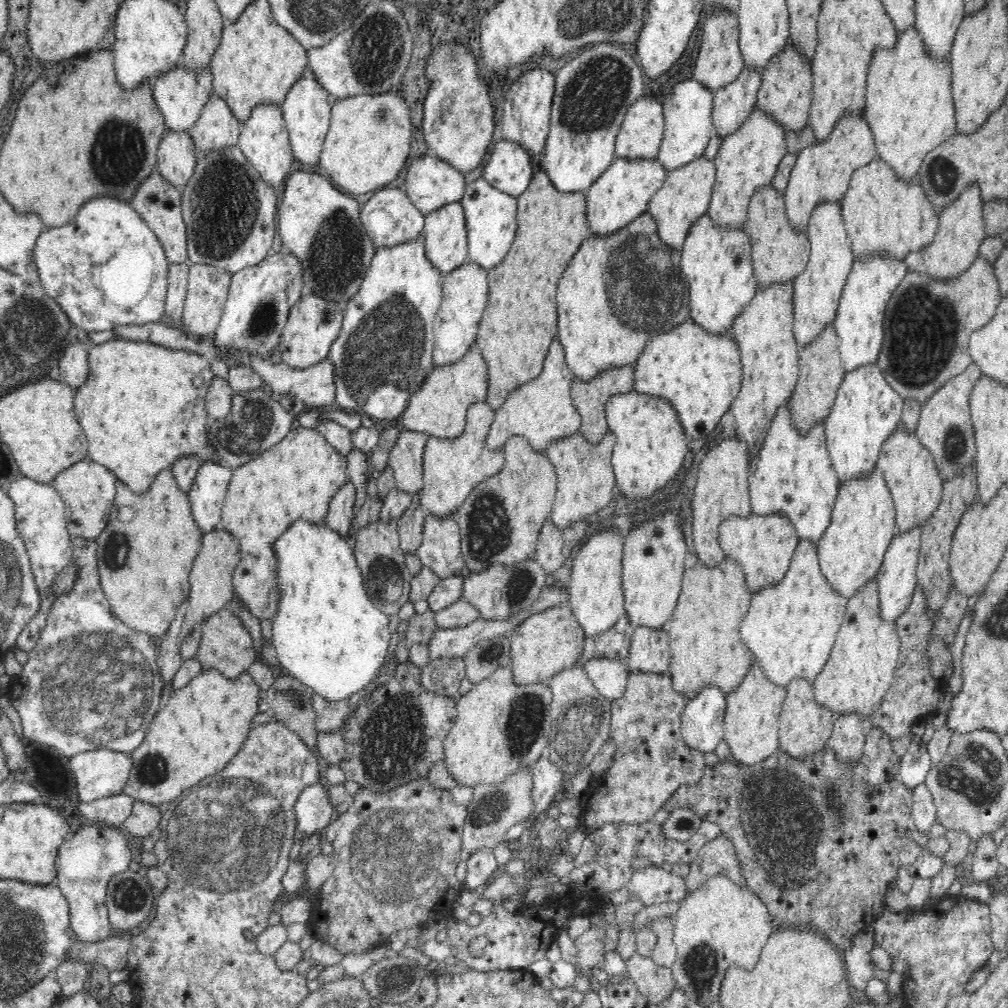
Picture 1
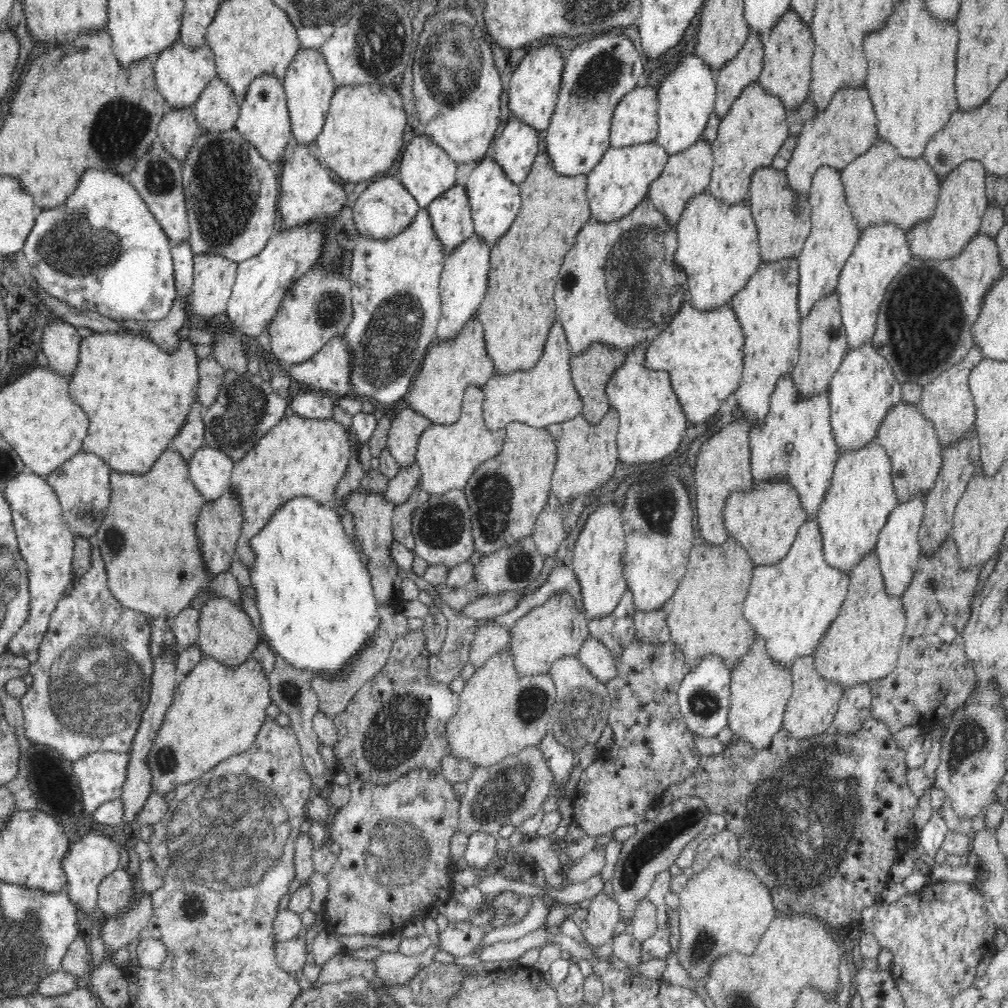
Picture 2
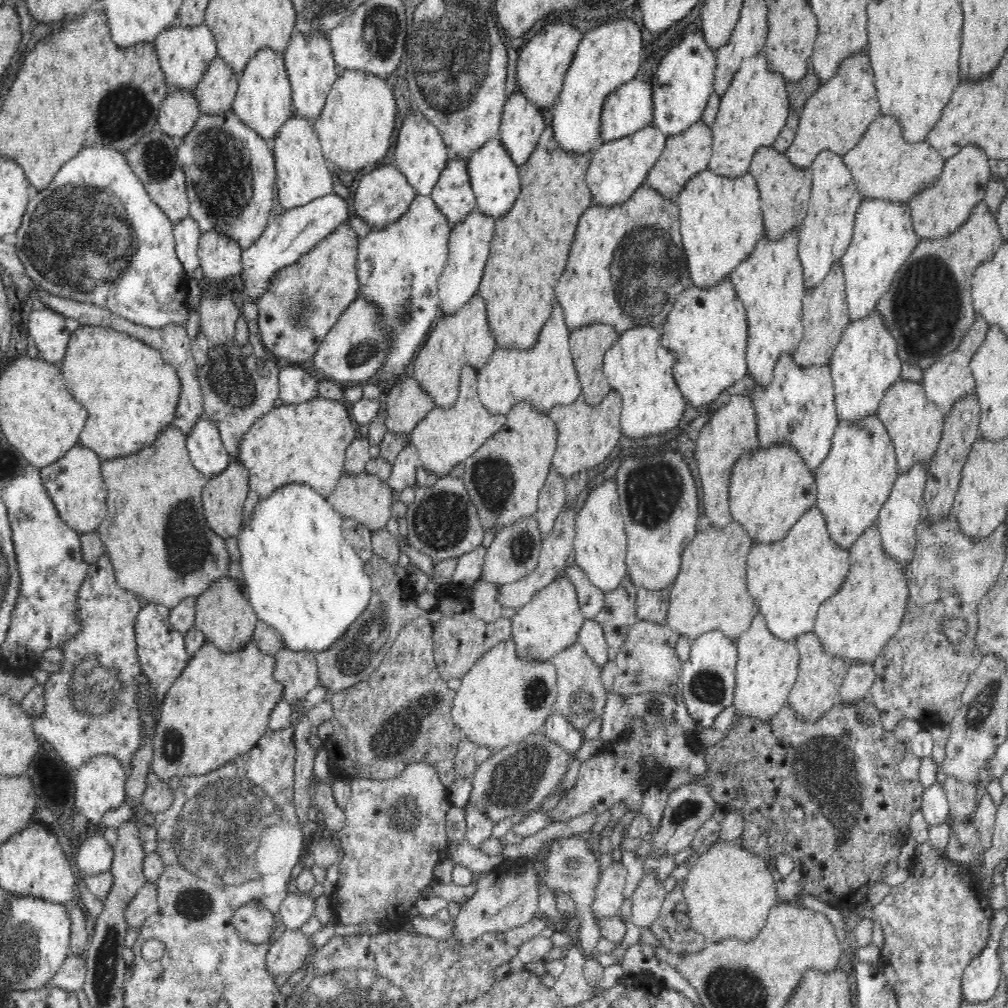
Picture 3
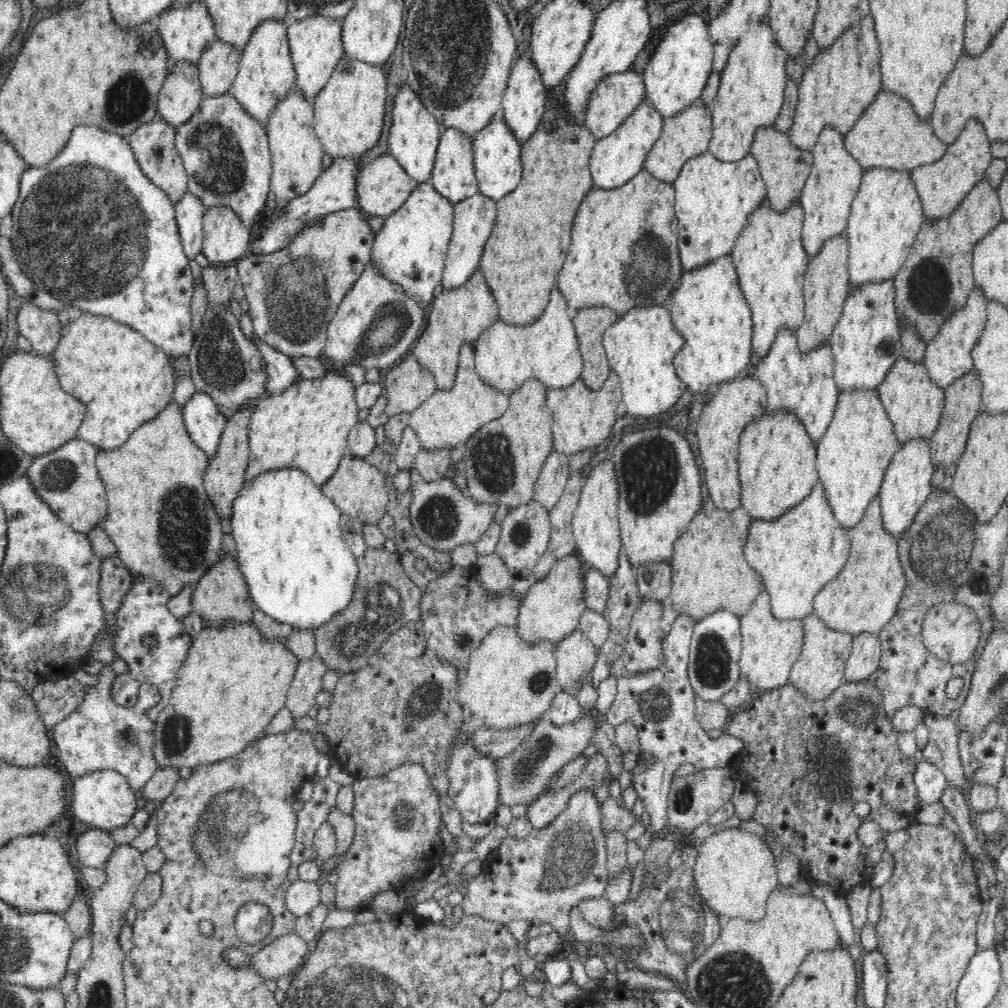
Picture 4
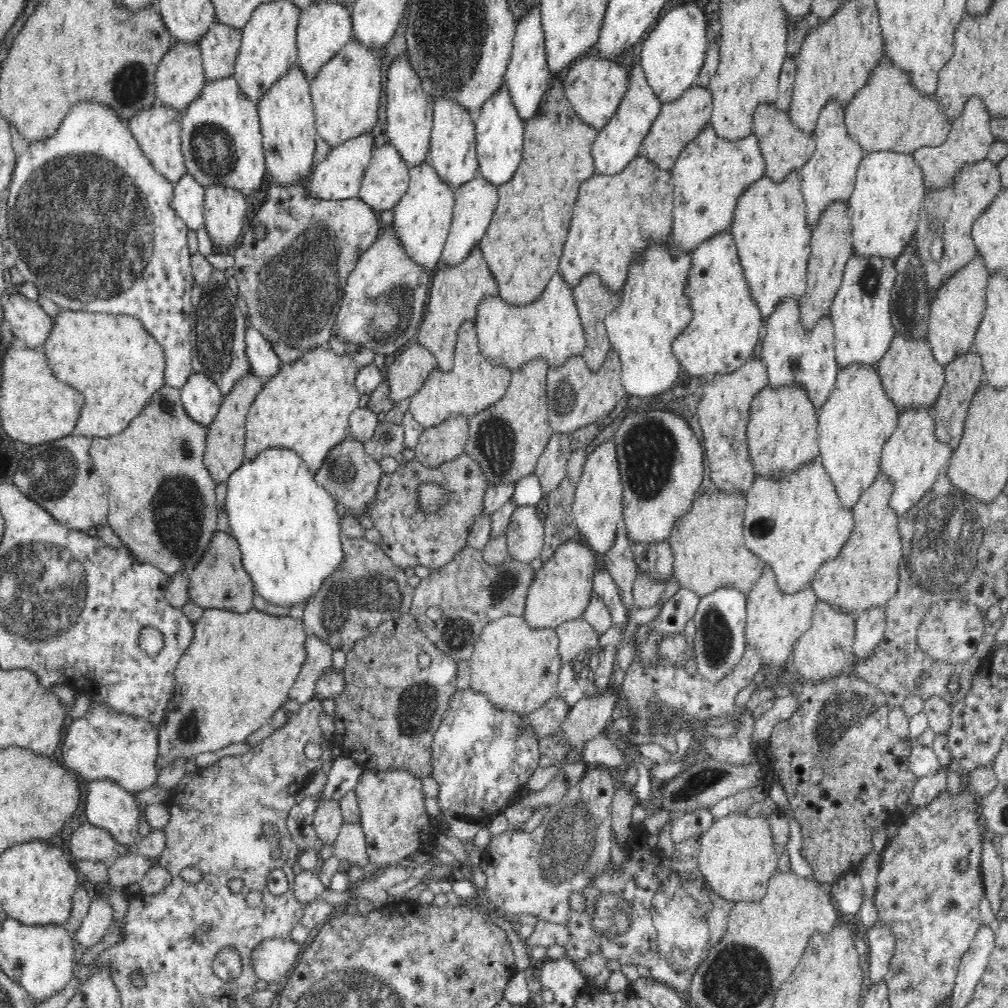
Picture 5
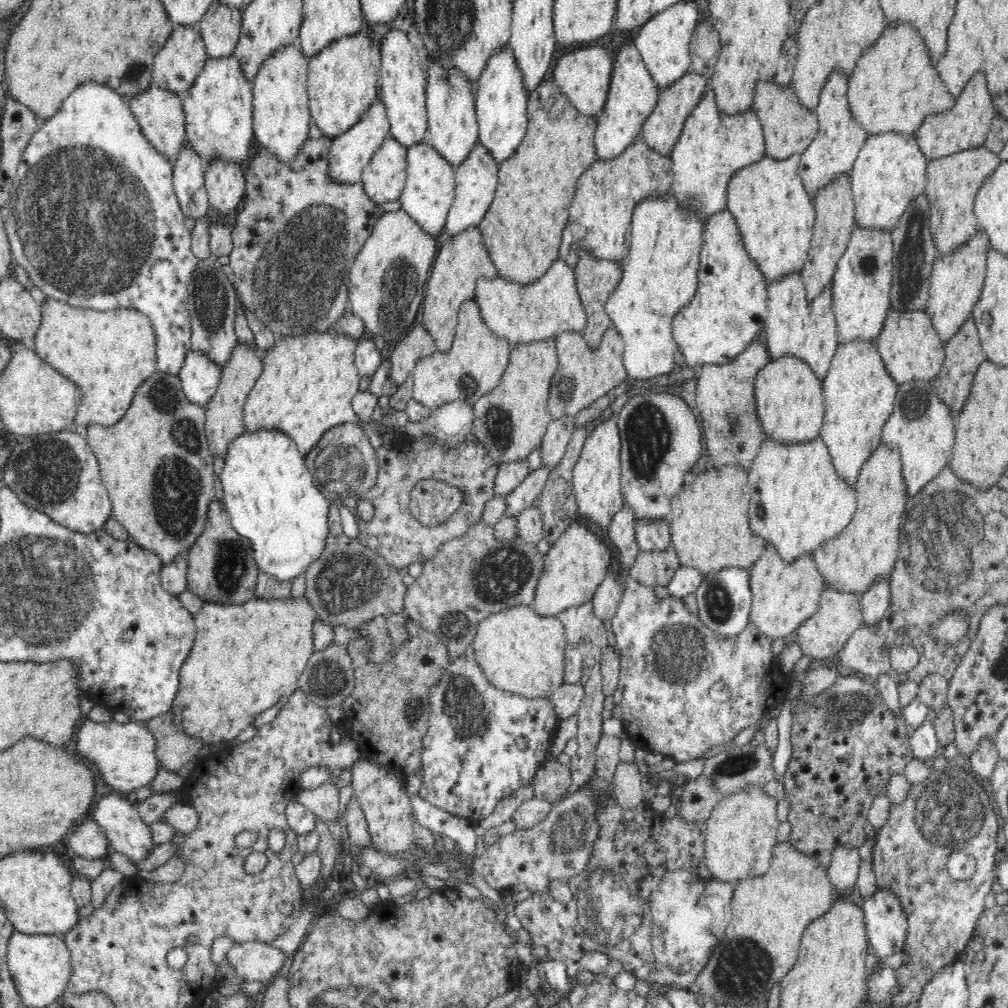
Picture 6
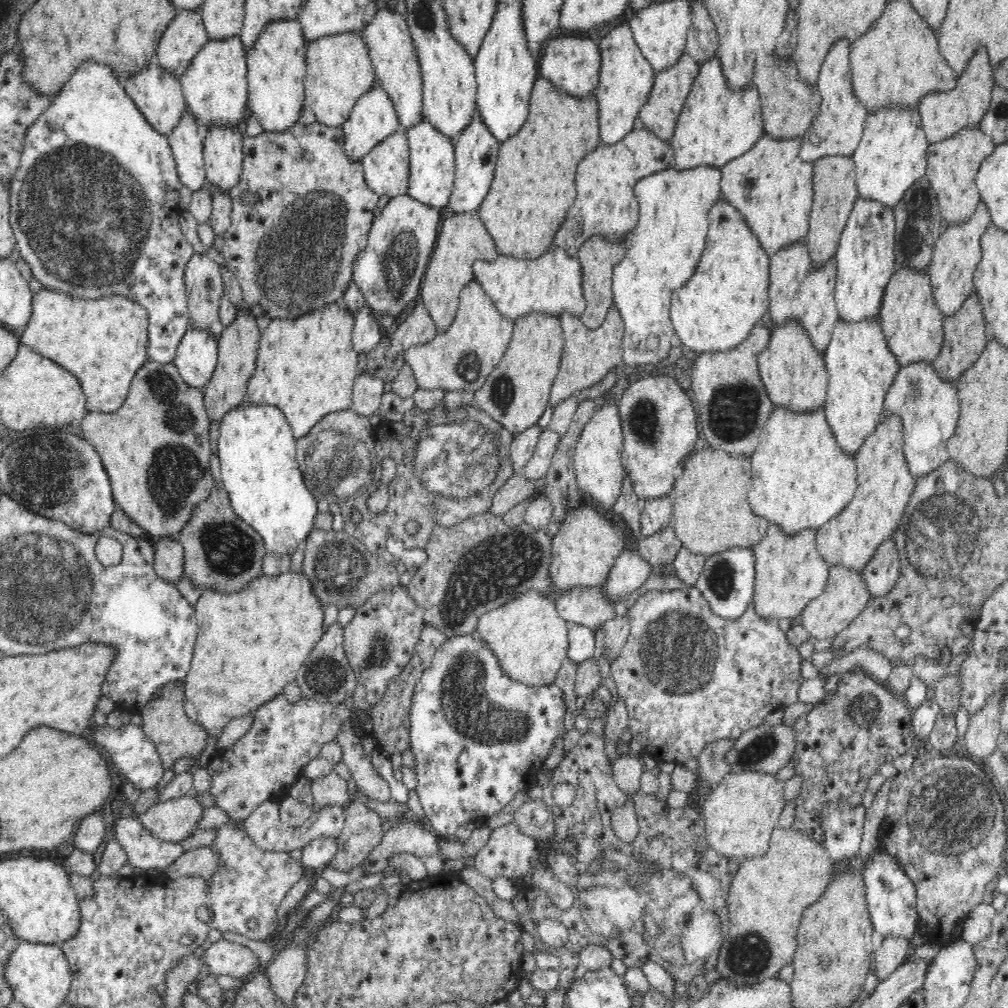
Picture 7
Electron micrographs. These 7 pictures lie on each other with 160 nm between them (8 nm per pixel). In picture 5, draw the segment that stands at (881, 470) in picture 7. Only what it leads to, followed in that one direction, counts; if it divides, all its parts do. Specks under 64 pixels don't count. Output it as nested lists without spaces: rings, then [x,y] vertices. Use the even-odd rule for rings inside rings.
[[[879,471],[872,487],[862,492],[852,508],[854,526],[842,554],[824,564],[811,584],[818,601],[858,616],[868,608],[887,606],[888,600],[896,594],[903,548],[898,530],[899,517],[889,507],[893,490],[892,481]]]

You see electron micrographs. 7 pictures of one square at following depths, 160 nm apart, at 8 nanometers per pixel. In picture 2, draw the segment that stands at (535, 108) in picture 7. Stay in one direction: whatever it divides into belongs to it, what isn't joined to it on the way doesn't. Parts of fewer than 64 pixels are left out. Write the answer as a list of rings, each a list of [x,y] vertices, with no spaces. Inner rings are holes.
[[[540,146],[540,154],[536,156],[526,180],[519,184],[522,196],[522,208],[518,218],[514,220],[512,228],[506,232],[504,240],[500,240],[492,248],[490,258],[490,282],[486,298],[479,306],[477,316],[481,320],[486,350],[492,358],[495,374],[510,374],[516,370],[532,370],[539,358],[542,357],[544,344],[547,344],[548,332],[552,324],[556,322],[556,304],[552,300],[554,296],[554,284],[558,280],[560,264],[566,256],[566,252],[572,248],[576,234],[582,230],[586,220],[590,220],[590,206],[587,197],[587,175],[558,176],[553,162],[546,154],[546,146]]]

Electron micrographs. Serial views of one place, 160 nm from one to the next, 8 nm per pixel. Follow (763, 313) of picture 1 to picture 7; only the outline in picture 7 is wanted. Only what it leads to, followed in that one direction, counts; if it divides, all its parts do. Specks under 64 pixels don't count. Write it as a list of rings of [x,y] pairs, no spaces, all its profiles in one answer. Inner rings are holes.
[[[764,134],[750,150],[748,154],[738,156],[724,164],[721,168],[721,195],[740,215],[744,217],[746,225],[752,233],[758,237],[762,249],[766,255],[774,256],[779,251],[805,241],[809,230],[809,217],[813,206],[813,165],[806,164],[800,157],[800,147],[803,137],[798,136],[792,140],[774,140],[771,136]]]

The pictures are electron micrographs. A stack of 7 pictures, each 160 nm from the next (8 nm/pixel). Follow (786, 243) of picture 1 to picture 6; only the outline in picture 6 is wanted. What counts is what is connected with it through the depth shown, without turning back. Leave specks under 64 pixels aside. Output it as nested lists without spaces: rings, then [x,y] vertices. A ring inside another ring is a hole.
[[[758,80],[752,109],[761,122],[765,154],[774,160],[786,160],[792,154],[801,155],[816,138],[819,126],[816,113],[801,105],[791,86],[778,86],[772,80]]]

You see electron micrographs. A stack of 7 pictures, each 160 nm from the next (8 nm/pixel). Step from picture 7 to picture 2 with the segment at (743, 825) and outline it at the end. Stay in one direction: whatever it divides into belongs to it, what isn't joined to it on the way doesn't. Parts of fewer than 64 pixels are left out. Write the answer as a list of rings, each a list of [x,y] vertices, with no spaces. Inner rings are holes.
[[[713,858],[703,871],[688,879],[679,893],[680,938],[675,955],[680,966],[702,983],[716,958],[732,950],[750,956],[778,914],[768,887],[751,870],[744,870],[738,861]]]

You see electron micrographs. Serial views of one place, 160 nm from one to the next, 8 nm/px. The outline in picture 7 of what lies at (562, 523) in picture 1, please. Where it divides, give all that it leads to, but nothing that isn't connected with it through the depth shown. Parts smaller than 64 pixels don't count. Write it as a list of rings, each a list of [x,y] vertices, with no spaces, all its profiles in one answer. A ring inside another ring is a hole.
[[[616,305],[610,308],[604,322],[596,330],[590,330],[581,321],[580,316],[574,316],[567,312],[564,312],[559,319],[564,334],[564,349],[558,374],[556,374],[549,394],[549,403],[553,407],[558,406],[560,402],[564,402],[566,398],[574,396],[576,392],[582,392],[582,390],[598,384],[608,374],[608,370],[615,369],[620,362],[623,362],[625,328]]]

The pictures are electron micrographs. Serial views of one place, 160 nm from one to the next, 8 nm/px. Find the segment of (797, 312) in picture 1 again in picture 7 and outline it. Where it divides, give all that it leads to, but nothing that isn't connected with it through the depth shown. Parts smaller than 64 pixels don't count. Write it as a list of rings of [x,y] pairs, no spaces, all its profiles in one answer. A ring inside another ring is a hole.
[[[840,38],[822,62],[817,78],[817,90],[821,96],[816,120],[812,120],[808,134],[804,134],[799,157],[804,162],[814,163],[822,156],[853,156],[862,138],[866,122],[866,109],[860,106],[851,81],[850,42]]]

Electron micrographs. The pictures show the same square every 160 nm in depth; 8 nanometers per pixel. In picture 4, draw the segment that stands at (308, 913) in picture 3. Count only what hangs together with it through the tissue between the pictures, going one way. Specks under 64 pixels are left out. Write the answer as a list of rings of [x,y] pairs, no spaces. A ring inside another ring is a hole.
[[[298,879],[290,884],[285,892],[285,908],[294,916],[302,917],[320,900],[320,886],[315,882],[306,882]]]

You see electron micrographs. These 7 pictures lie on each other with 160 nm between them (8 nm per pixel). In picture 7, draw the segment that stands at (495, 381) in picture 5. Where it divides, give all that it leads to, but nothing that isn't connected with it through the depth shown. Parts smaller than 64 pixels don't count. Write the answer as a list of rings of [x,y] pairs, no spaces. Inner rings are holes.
[[[472,280],[460,291],[454,322],[444,332],[437,332],[432,343],[410,348],[405,353],[404,362],[412,367],[417,386],[422,390],[441,388],[445,392],[476,392],[482,388],[494,366],[504,357],[513,336],[513,324],[514,321],[499,313],[480,284]]]

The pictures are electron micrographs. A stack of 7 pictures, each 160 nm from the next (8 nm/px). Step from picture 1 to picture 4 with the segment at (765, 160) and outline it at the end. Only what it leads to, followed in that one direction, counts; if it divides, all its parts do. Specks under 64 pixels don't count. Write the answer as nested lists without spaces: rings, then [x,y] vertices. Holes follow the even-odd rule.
[[[768,17],[762,22],[756,22],[751,33],[743,34],[738,38],[736,46],[728,56],[728,64],[720,73],[720,84],[716,98],[711,106],[712,138],[709,142],[709,151],[722,162],[736,162],[748,156],[758,128],[775,124],[776,116],[780,114],[784,102],[784,88],[787,80],[787,52],[777,45],[774,40]]]

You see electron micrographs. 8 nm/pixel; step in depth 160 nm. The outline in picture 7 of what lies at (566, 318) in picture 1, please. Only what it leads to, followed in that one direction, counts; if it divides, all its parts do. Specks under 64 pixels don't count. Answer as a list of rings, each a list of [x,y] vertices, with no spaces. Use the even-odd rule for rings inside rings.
[[[639,124],[612,146],[600,143],[596,152],[588,154],[578,164],[578,196],[564,224],[556,232],[554,244],[560,246],[566,255],[576,257],[579,249],[594,236],[602,235],[608,239],[608,243],[628,239],[639,220],[639,205],[634,194],[636,182],[670,168],[673,160],[671,143],[660,140],[653,132]]]

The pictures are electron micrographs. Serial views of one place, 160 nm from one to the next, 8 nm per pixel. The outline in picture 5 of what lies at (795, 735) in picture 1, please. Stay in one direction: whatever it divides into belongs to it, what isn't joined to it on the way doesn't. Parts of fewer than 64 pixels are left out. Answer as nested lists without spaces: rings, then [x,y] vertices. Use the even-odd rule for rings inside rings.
[[[818,601],[813,608],[810,628],[794,644],[793,657],[796,672],[804,682],[823,682],[840,676],[852,658],[856,616],[834,610],[833,606]]]

